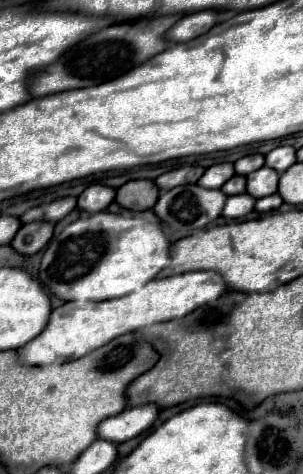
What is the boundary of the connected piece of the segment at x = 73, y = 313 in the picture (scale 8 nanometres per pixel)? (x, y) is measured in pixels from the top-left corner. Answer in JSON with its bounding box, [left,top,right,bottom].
[18,271,226,365]

